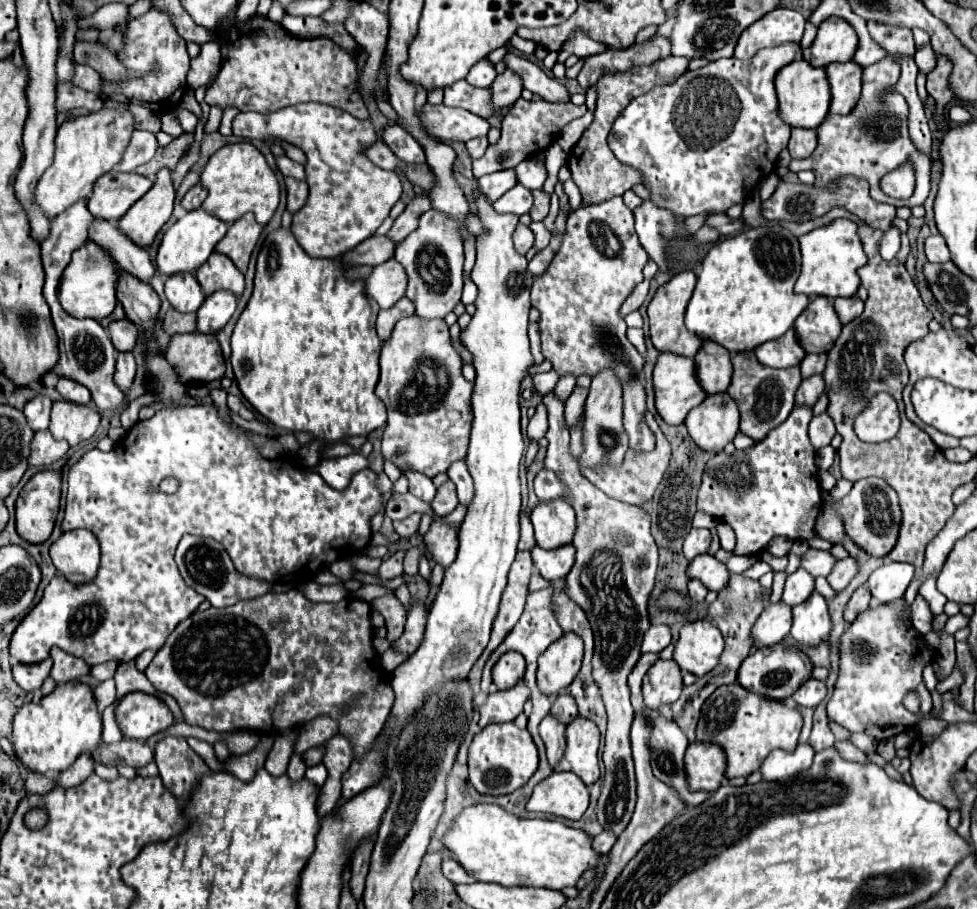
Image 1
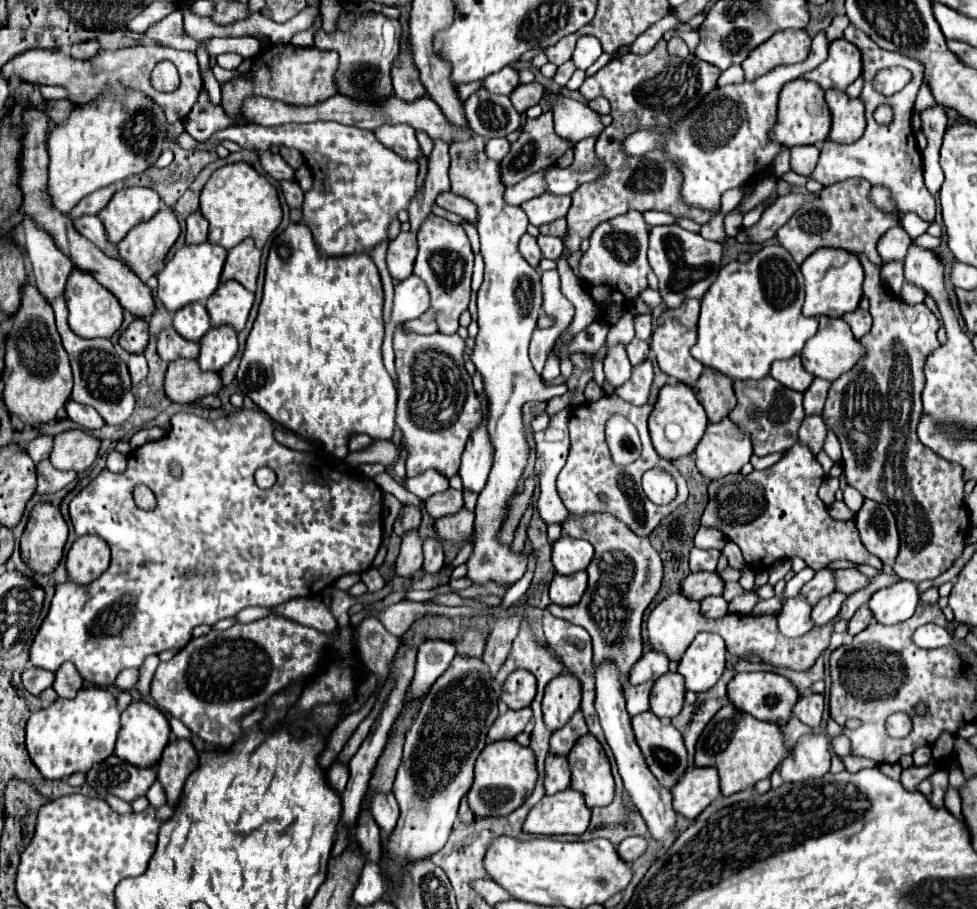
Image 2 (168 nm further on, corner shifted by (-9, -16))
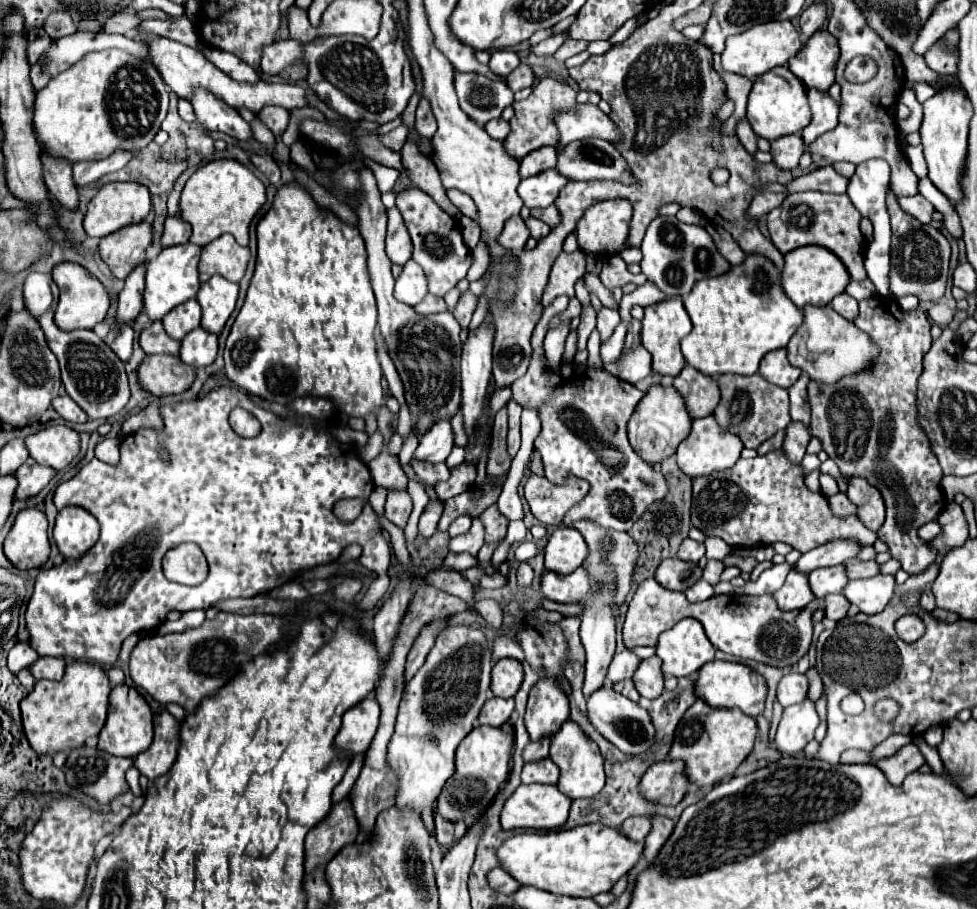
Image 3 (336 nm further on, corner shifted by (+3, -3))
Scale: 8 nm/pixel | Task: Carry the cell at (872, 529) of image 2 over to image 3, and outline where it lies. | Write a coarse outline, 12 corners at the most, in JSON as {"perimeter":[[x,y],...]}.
{"perimeter":[[852,477],[846,495],[858,519],[878,533],[884,523],[880,491]]}

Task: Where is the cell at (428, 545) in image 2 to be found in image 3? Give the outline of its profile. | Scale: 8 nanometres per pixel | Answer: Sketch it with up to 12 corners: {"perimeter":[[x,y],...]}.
{"perimeter":[[432,501],[420,515],[418,535],[430,539],[436,533],[442,503]]}

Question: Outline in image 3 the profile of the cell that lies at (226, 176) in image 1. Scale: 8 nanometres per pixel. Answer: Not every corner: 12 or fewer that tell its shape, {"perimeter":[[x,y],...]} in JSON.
{"perimeter":[[236,159],[186,181],[180,217],[204,247],[224,233],[248,245],[264,185]]}

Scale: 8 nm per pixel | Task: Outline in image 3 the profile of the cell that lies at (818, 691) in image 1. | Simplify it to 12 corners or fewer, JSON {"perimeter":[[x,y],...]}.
{"perimeter":[[796,671],[780,681],[776,695],[782,707],[804,701],[808,679]]}

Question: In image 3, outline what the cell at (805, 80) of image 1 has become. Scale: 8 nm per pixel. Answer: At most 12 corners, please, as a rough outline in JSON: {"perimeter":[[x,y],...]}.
{"perimeter":[[786,65],[756,77],[748,121],[774,141],[810,123],[806,87]]}

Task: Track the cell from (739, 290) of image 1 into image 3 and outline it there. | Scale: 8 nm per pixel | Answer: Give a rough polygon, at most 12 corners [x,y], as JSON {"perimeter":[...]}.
{"perimeter":[[746,255],[684,297],[680,341],[710,377],[756,373],[802,311],[780,269]]}

